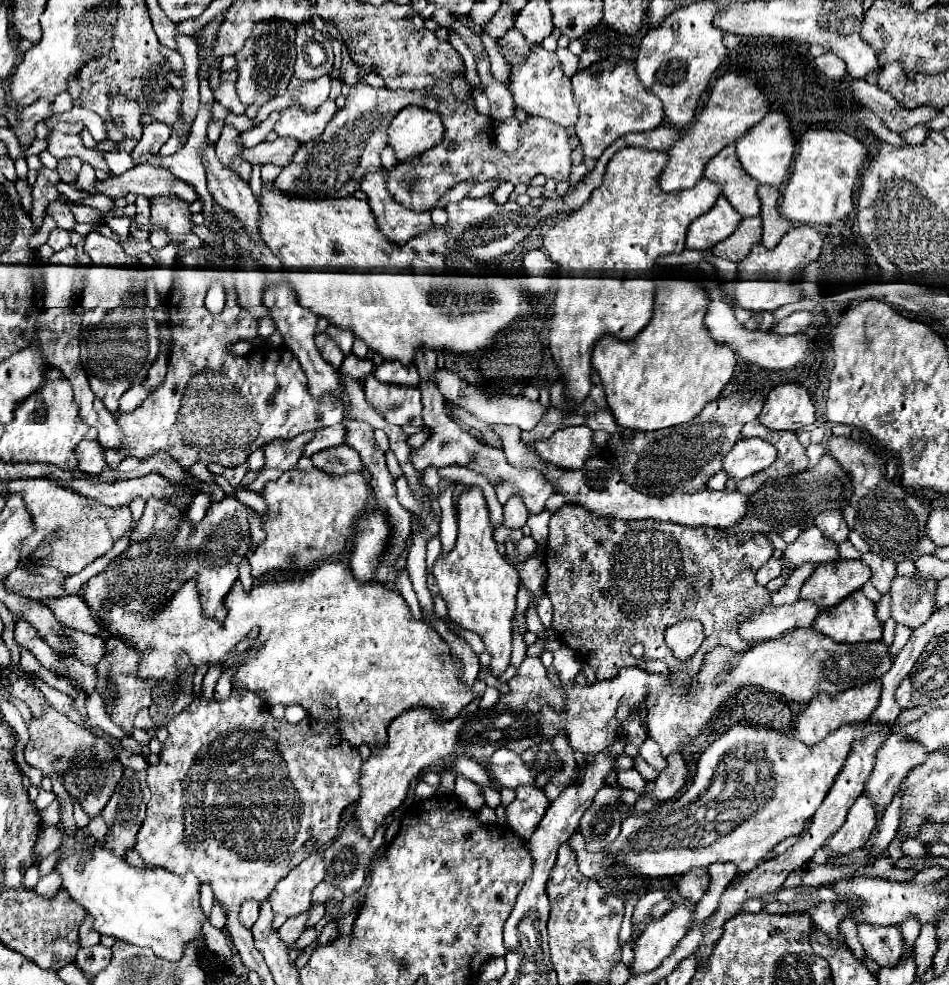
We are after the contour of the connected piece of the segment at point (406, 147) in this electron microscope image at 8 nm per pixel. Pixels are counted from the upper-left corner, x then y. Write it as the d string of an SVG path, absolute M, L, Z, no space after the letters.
M407 106L393 118L387 134L397 160L409 162L443 140L443 122L437 112L423 106Z

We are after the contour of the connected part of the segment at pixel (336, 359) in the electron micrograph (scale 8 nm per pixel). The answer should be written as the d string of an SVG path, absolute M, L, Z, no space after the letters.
M325 338L325 342L319 342L317 340L317 348L319 348L319 352L321 352L321 356L331 364L331 366L335 366L335 368L339 368L341 366L341 362L343 362L343 352L335 346L335 342L331 340L331 338Z

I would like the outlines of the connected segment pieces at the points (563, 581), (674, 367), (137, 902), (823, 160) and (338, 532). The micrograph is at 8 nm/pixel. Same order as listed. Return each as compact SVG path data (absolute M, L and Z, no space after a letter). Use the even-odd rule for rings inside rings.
M565 504L553 512L549 520L547 554L551 560L545 560L545 592L553 602L551 628L569 648L587 654L583 658L595 670L597 680L613 678L621 668L637 666L637 656L631 654L635 644L643 646L643 662L663 660L675 676L683 674L683 662L673 658L663 640L663 634L675 622L693 618L703 624L705 640L701 644L701 652L695 652L695 658L691 658L693 666L683 674L685 682L691 682L691 676L701 668L703 654L713 646L729 646L737 652L747 650L749 642L743 642L737 632L739 618L751 618L751 614L759 614L759 610L765 610L765 606L771 604L771 594L767 588L755 582L759 566L763 566L763 562L767 562L773 554L773 546L765 534L725 534L725 530L715 530L709 526L689 528L655 520L623 522L613 518L599 518L581 506Z
M667 278L657 280L655 292L655 310L651 322L629 342L600 342L593 348L593 368L599 372L605 392L607 404L623 428L631 430L659 430L675 424L683 424L693 420L707 402L715 400L723 386L731 380L735 372L737 354L725 344L715 344L703 318L707 312L709 292L703 284L695 280Z
M59 822L61 846L55 850L55 872L61 876L61 888L95 918L95 930L127 944L151 948L157 958L179 960L189 940L203 938L201 922L205 914L199 906L199 880L193 872L177 876L163 868L135 868L127 858L117 856L99 844L93 836L81 838L81 854L75 854L77 834L67 834ZM79 864L83 866L79 870Z
M825 127L809 128L799 140L799 152L793 162L793 172L789 176L789 182L785 184L781 198L781 214L791 222L809 224L809 226L829 224L831 220L845 218L853 208L853 188L865 156L867 156L867 148L848 133Z
M301 456L295 468L283 472L273 482L267 482L261 492L267 502L267 514L263 516L267 536L249 558L251 576L263 578L281 570L303 572L325 562L331 554L343 552L347 540L355 534L357 520L365 514L369 490L371 486L361 472L329 476L317 470L311 464L311 458Z

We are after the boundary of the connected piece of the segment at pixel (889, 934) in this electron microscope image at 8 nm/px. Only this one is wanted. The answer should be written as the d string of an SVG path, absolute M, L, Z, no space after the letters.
M857 924L857 930L867 956L871 956L879 966L895 966L903 954L903 936L899 926Z

